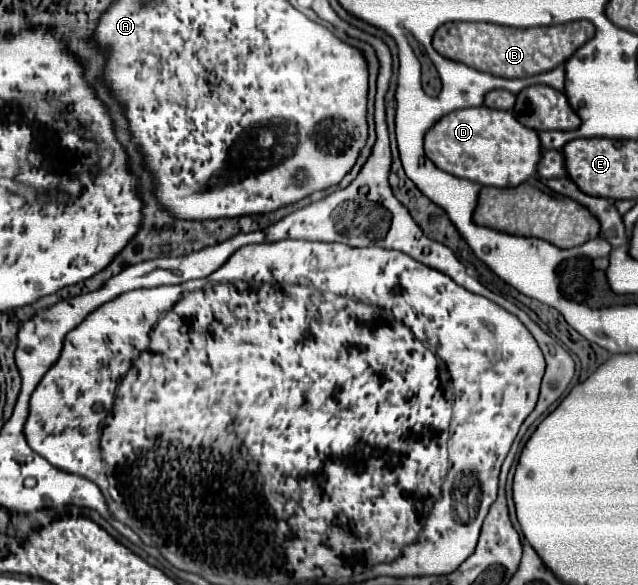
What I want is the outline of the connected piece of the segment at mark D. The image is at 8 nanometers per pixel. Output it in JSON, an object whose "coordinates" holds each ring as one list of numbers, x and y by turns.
{"coordinates":[[469,107,437,121,425,135,425,155,443,171,491,187,517,187,537,175,541,139,537,131,521,125,509,111]]}

